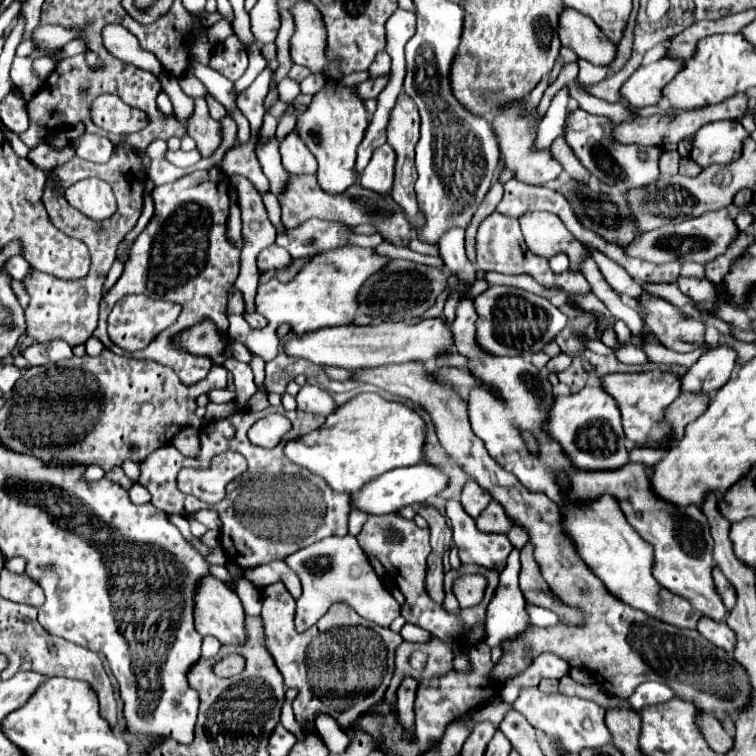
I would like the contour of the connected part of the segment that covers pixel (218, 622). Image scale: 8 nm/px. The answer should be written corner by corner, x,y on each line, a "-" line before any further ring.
208,576
200,582
200,588
196,592
196,612
194,612
194,622
196,630
202,636
214,636
220,640
220,644
244,644
248,640
246,636
246,620
244,620
244,608
238,598
238,594
226,586
224,582
216,580
214,576

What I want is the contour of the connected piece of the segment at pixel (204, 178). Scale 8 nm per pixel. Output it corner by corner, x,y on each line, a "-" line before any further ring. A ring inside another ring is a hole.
220,168
192,172
176,180
174,184
156,186
152,190
154,216
136,238
136,244
132,246
132,256
128,264
124,264
120,280
100,302
100,320
94,336
102,340
108,350
124,354
116,344
112,344
107,331
107,318
116,300
126,294
146,294
152,298
172,300
182,306
178,320
174,322
174,326
166,328
162,334
156,336
150,348
146,348
146,354
136,354
136,358
154,360
162,366
176,370
176,376
182,384
196,384
208,374
212,362
206,356
202,358
176,352
168,344
168,336
180,332
180,328
196,324
196,320
200,320
202,316
212,318
220,330
228,328
226,298
228,290
238,278
240,268
240,250
236,250
236,246
232,246
226,238
226,218
230,206
228,190
230,178

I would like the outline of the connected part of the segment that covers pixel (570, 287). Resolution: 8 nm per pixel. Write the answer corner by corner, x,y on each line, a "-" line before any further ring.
492,212
480,224
478,236
476,236
476,252
478,252
478,260
476,262
478,262
480,270
484,270
484,272
494,270
494,272
512,274
512,276
526,274
526,276
532,276
540,286
544,286
544,288
558,288
558,290
562,290
570,298
574,298
574,296
586,296
586,294
592,292
588,280
580,272
574,272
574,270
566,270
562,274
552,272
552,268
548,264
548,258
536,256
536,254
532,254
526,248
526,242
524,242
524,236
522,236
518,220
510,218
510,216
504,216
500,212

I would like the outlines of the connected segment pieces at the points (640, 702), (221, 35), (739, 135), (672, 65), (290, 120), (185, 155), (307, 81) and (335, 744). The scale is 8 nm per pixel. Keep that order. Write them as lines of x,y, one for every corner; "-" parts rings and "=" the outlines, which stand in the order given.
644,682
634,690
628,702
632,704
634,710
642,710
644,706
650,706
650,704
668,702
670,698
674,698
674,690
670,690
668,686
658,684
658,682
=
220,20
220,22
212,24
212,26
208,26
208,42
210,42
212,46
214,46
214,44
218,44
220,40
224,40
224,38
232,36
232,34
234,34
232,24
230,24
230,22
226,22
226,20
=
736,120
704,124
694,136
690,158
702,168
710,164
732,164
740,158
742,142
746,138
748,132
=
662,58
648,66
642,66
634,72
634,76
622,86
622,98
626,98
632,106
654,106
662,100
664,86
684,68
680,58
=
300,104
300,106
296,106
294,108
294,112
292,114
284,114
280,120
278,120
278,128
276,128
276,138
278,140
282,140
288,132
292,132
294,128
296,128
296,120
298,120
298,116
302,114
302,112
306,112
306,104
=
176,150
176,152
166,152
164,154
164,158
170,162
170,164
174,164
174,166
178,166
178,168
188,168
188,166
192,166
192,164
196,164
198,160
200,160
200,154
198,154
198,150
192,150
192,152
184,152
184,150
=
310,74
308,78
304,78
300,82
300,88
302,88
302,94
316,94
318,90
324,88
324,76
322,74
=
322,714
320,718
316,718
316,728
322,734
322,738
324,738
326,746
330,748
330,752
342,754
348,748
348,744
350,744
348,736
336,726
336,720
332,720
332,716

